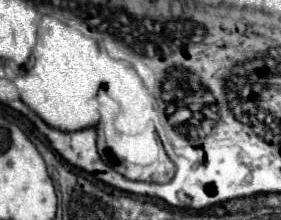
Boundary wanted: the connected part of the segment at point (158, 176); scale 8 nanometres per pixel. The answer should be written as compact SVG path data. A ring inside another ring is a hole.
M106 147L106 151L102 149L102 157L124 177L134 179L134 181L154 181L154 183L166 183L174 177L174 163L170 161L170 157L166 155L164 149L158 151L154 163L150 165L136 165L136 163L120 163L120 157L116 159L116 155L110 151L110 147Z

